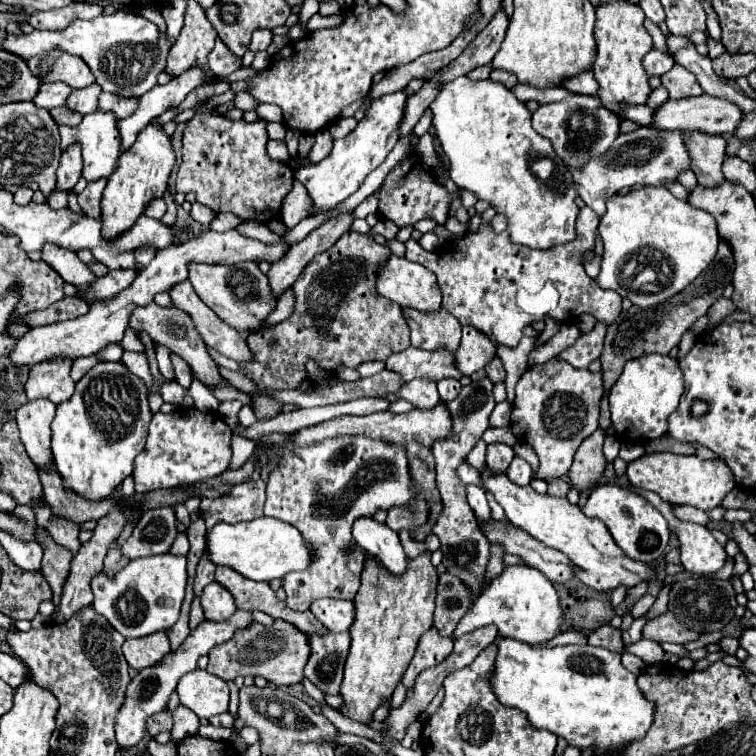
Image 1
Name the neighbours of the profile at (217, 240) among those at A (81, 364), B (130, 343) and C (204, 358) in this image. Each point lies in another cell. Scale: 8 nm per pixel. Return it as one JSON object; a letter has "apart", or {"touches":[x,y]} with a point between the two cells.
{"A":{"touches":[84,356]},"B":{"touches":[123,333]},"C":{"touches":[135,309]}}

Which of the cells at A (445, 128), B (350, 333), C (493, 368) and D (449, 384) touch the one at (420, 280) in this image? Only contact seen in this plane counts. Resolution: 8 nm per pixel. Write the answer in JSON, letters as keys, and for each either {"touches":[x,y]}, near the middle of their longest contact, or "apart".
{"A":"apart","B":{"touches":[379,292]},"C":"apart","D":"apart"}

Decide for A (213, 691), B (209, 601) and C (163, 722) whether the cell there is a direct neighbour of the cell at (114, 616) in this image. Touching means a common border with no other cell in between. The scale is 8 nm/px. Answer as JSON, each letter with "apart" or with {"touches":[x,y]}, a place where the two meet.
{"A":"apart","B":"apart","C":"apart"}

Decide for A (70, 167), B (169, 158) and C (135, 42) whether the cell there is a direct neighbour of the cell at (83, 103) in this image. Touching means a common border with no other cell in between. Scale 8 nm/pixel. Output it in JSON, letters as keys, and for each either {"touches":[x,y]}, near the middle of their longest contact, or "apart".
{"A":"apart","B":"apart","C":{"touches":[99,85]}}

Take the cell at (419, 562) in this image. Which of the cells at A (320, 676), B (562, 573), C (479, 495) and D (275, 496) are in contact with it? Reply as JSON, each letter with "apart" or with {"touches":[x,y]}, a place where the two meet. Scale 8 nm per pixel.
{"A":{"touches":[344,662]},"B":"apart","C":"apart","D":{"touches":[358,588]}}

